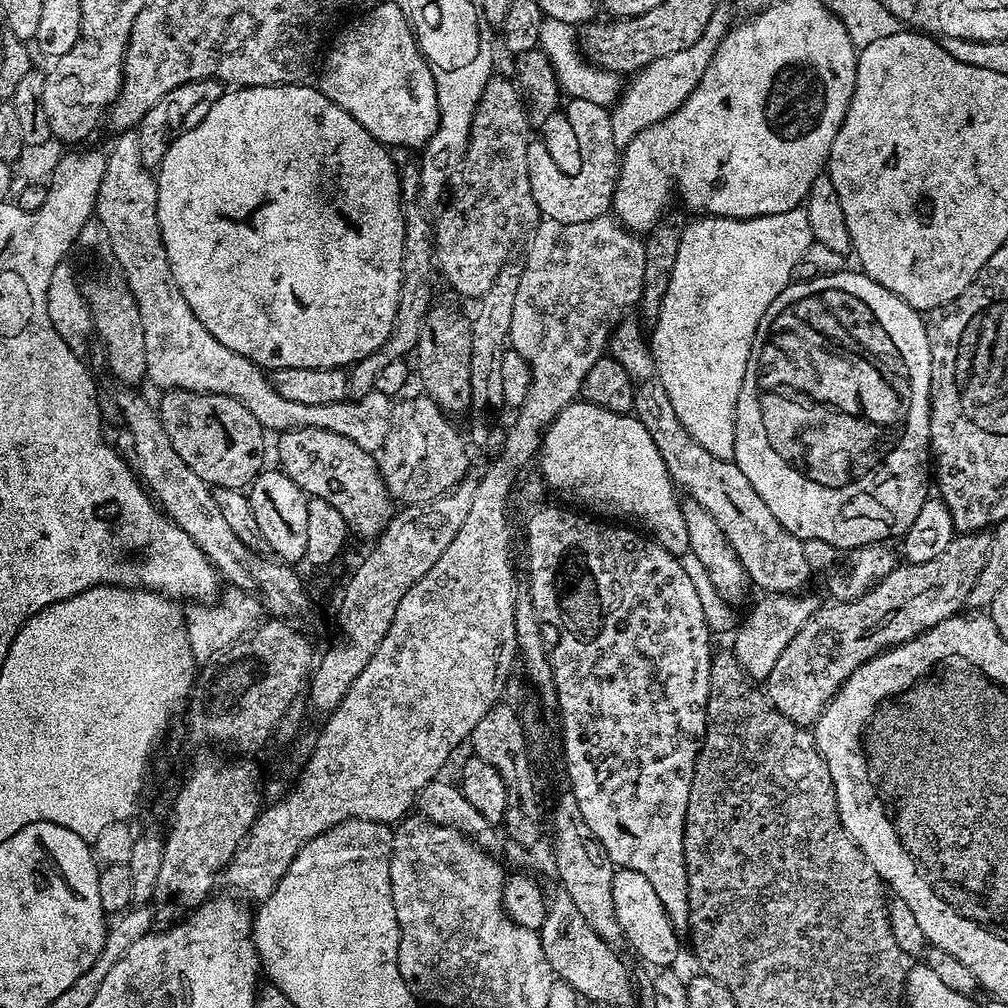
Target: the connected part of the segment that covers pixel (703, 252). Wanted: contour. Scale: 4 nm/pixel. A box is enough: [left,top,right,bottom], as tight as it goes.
[650,206,814,460]

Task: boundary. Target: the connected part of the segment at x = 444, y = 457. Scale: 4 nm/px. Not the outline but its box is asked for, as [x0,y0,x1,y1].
[378,395,470,507]

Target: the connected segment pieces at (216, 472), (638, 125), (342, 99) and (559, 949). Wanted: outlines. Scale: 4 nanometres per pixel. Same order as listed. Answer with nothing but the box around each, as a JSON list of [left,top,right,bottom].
[[158,388,266,489],[611,6,730,150],[318,3,441,150],[538,890,632,1004]]

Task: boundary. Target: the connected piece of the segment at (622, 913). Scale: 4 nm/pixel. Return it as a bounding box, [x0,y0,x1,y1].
[614,868,680,966]

